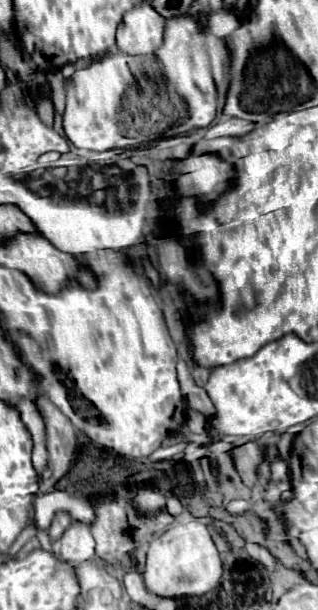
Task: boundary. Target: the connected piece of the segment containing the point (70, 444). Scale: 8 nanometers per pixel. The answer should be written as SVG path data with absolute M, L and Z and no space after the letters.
M47 395L37 399L39 411L47 423L47 451L49 451L49 469L55 479L63 477L69 469L69 463L75 455L77 435L73 423L49 401Z

